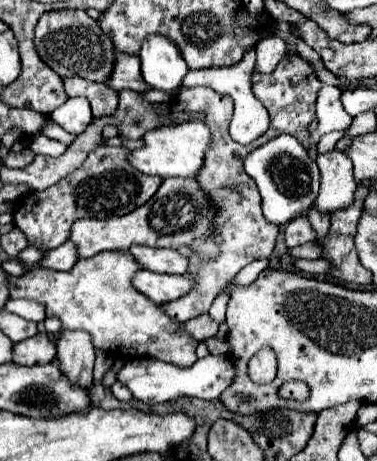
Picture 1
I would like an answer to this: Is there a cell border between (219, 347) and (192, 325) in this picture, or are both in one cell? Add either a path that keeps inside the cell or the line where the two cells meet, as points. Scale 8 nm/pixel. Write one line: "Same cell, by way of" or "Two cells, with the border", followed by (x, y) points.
Two cells, with the border (204, 341), (206, 339), (210, 339), (211, 337), (216, 337)

